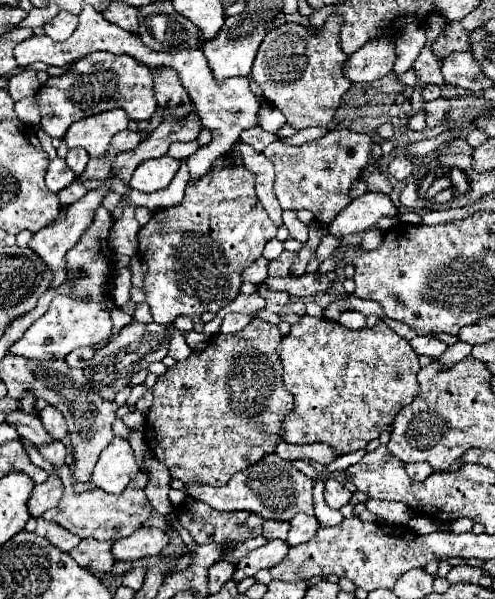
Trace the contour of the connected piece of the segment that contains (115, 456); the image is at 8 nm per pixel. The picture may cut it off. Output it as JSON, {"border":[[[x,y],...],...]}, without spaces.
{"border":[[[114,438],[110,446],[100,454],[90,484],[110,494],[120,494],[128,482],[138,474],[138,464],[128,440]]]}

